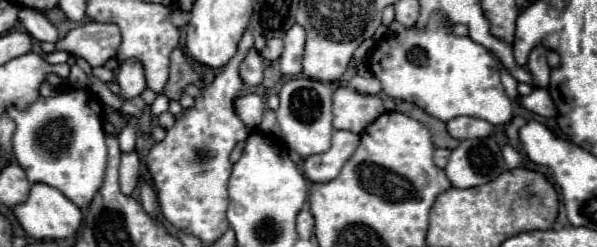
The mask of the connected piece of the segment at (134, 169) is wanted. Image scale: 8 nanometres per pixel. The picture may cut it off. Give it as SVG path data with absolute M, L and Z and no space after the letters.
M130 152L130 154L122 154L122 164L120 164L120 190L126 196L132 196L136 182L138 182L138 174L140 174L140 156L138 152Z

